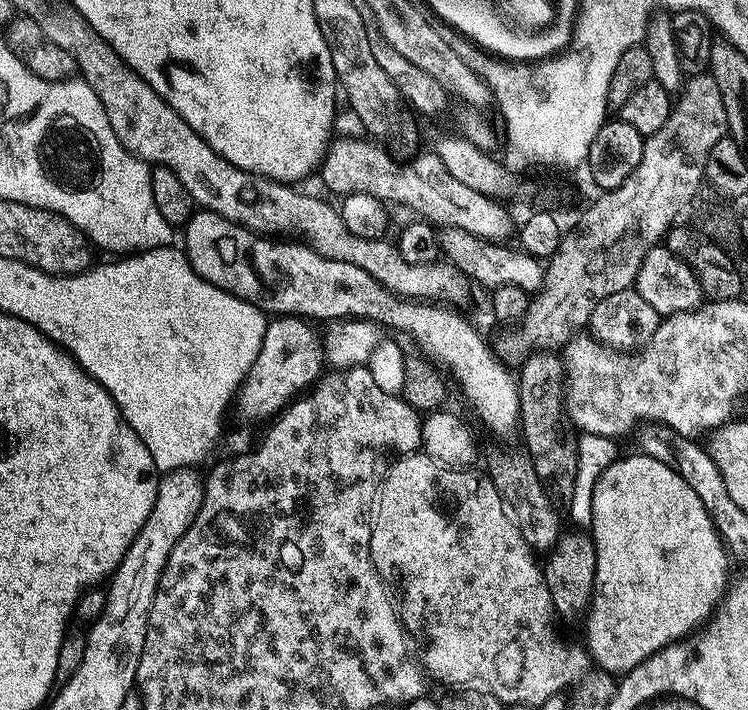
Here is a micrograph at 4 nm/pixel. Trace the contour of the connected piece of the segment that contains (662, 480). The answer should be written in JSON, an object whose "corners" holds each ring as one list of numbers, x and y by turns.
{"corners":[[643,454,635,455,628,456,625,460,617,458,613,461,612,465,598,478,593,492,590,535,596,547,596,573,592,583,592,598,586,609,588,621,584,624,584,636,588,639,586,651,589,657,601,669,611,674,623,674,632,668,637,668,642,661,649,660,655,652,662,651,667,644,675,644,676,641,683,639,688,633,698,628,712,614,718,599,724,594,726,585,729,583,728,559,730,556,726,551,724,541,720,538,720,533,712,526,712,519,708,516,706,506,702,506,702,498,698,498,698,494,694,494,694,490,686,486,684,479,674,470,670,470,670,466]]}

